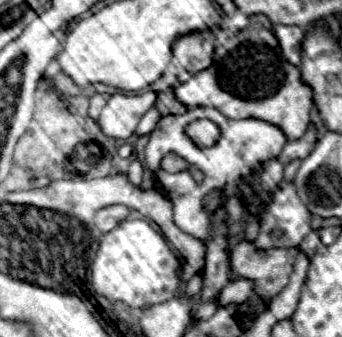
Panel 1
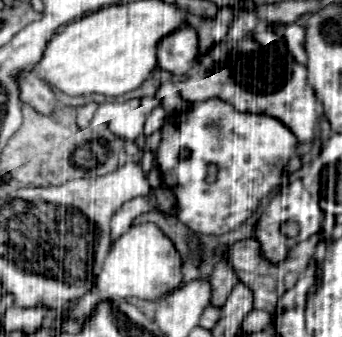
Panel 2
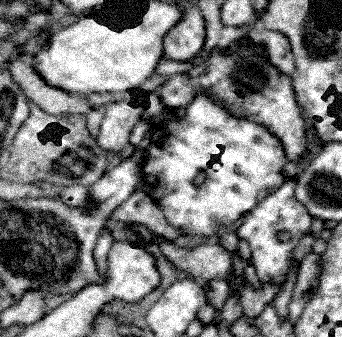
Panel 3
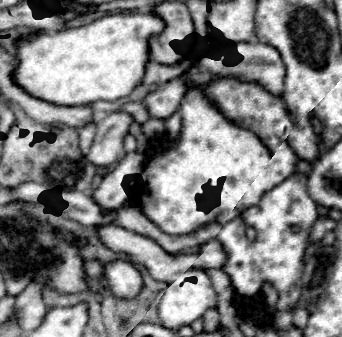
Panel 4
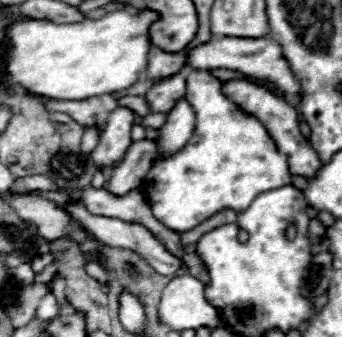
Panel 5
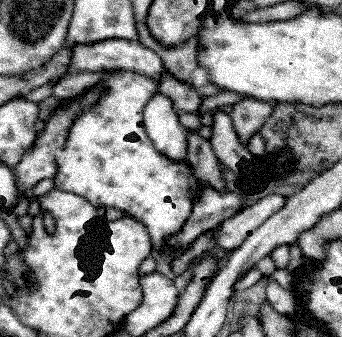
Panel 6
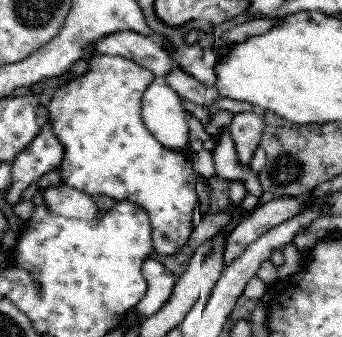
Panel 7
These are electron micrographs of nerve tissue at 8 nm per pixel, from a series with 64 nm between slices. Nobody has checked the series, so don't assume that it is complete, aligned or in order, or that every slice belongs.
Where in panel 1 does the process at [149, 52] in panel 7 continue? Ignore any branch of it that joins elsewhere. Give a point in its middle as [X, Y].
[290, 37]

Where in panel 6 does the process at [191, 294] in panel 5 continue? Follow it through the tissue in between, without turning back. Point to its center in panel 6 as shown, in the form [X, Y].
[160, 297]

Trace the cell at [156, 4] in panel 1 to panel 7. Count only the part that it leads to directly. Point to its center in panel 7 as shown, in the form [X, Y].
[312, 68]

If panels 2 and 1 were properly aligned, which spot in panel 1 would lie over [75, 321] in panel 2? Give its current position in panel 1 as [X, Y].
[64, 326]

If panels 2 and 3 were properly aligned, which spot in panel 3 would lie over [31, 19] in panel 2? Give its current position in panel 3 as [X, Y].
[42, 14]

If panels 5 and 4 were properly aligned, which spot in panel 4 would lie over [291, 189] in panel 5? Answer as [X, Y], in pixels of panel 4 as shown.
[298, 181]

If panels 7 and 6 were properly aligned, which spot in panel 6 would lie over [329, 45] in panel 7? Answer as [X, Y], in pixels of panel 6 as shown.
[329, 35]

